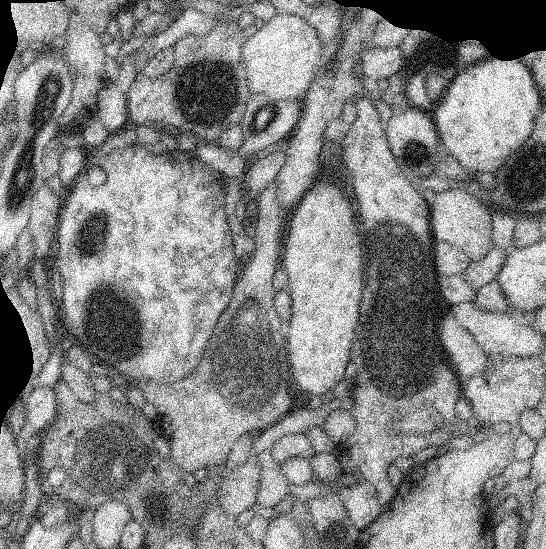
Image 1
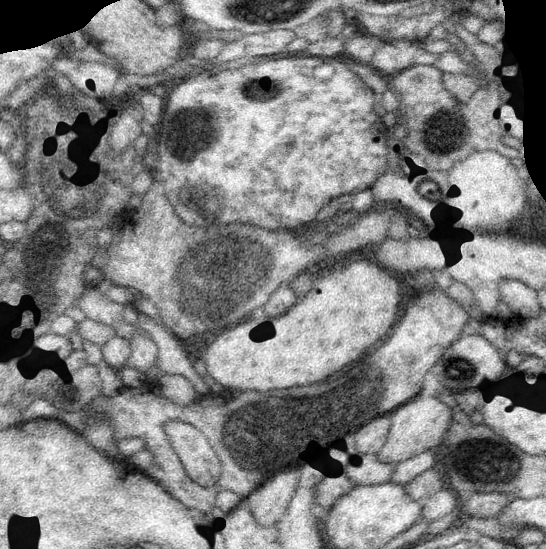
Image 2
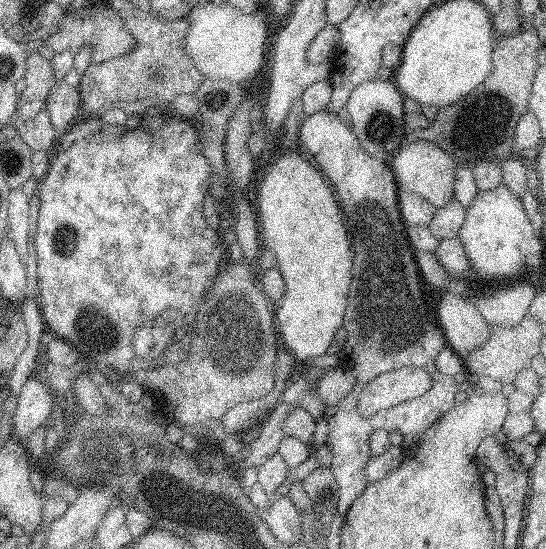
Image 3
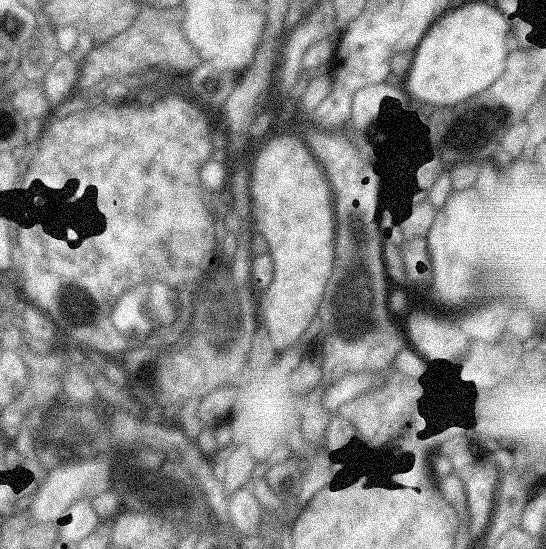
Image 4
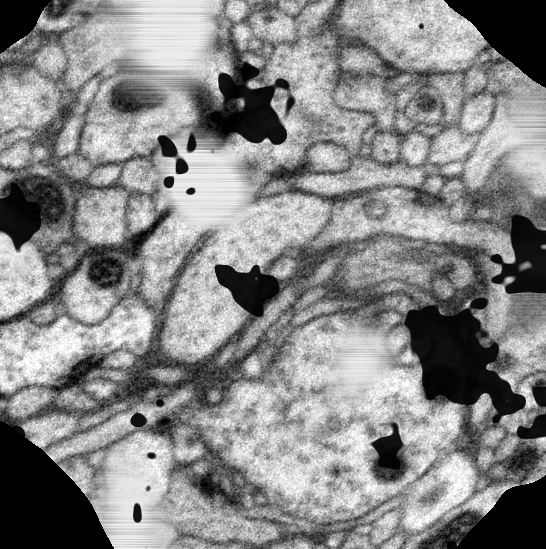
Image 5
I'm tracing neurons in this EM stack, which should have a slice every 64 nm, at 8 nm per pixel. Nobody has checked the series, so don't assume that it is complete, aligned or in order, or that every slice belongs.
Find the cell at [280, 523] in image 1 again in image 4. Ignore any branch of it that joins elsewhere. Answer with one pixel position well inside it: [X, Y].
[245, 514]

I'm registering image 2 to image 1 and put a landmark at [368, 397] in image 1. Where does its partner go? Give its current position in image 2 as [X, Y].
[213, 413]

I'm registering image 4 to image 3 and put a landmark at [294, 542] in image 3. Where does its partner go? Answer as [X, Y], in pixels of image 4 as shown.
[252, 528]

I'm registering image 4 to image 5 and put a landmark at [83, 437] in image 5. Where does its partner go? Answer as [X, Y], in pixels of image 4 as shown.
[278, 14]

